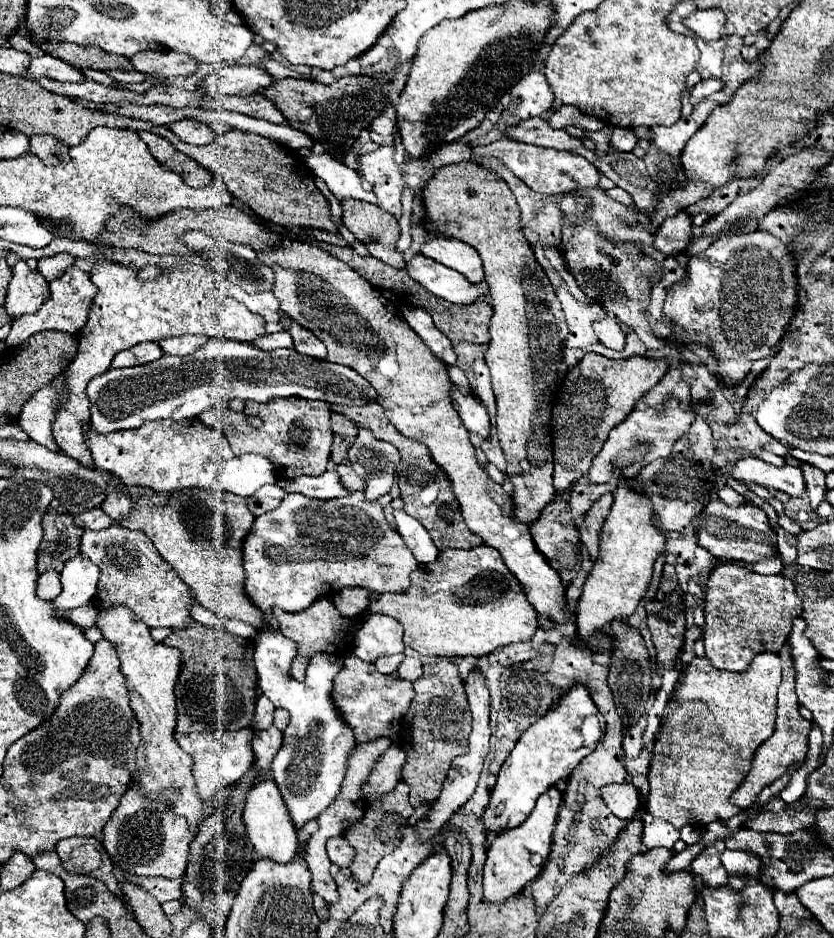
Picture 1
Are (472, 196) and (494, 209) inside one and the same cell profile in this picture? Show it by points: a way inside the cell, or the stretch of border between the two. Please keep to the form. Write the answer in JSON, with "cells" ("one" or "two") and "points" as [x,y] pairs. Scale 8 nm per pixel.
{"cells":"one","points":[[480,209]]}

